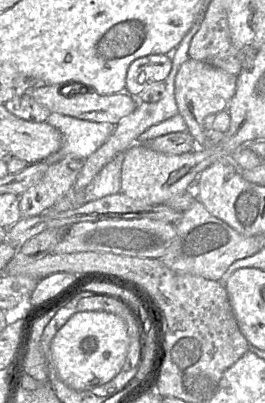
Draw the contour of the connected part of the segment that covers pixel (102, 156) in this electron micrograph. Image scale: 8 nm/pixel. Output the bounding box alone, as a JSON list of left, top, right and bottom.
[73,23,200,191]

